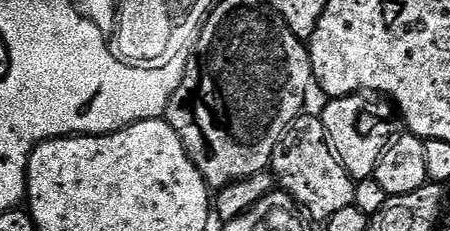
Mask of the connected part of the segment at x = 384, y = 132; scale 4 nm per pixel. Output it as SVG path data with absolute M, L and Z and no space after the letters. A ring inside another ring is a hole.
M351 94L345 98L325 101L324 111L318 117L328 133L328 144L354 180L373 177L378 160L386 148L401 133L402 122L391 102L375 94Z

